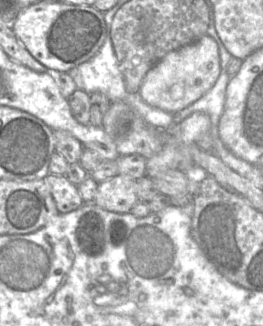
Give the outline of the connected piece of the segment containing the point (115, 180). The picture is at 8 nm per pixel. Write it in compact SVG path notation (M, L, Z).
M117 175L111 179L103 181L98 185L98 191L93 202L84 202L84 203L94 203L97 206L116 213L130 213L134 205L139 201L137 195L137 181L138 179L133 179L125 175Z

